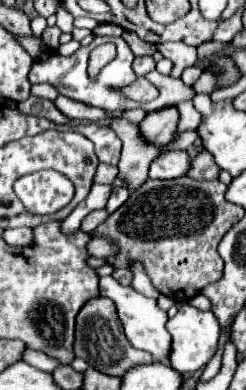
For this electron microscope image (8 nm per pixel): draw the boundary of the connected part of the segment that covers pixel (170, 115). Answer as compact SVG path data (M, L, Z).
M170 107L170 109L162 109L162 111L146 115L138 123L138 129L142 129L142 137L146 137L146 141L150 141L150 145L160 147L160 145L170 143L176 123L178 123L178 111L174 107Z

